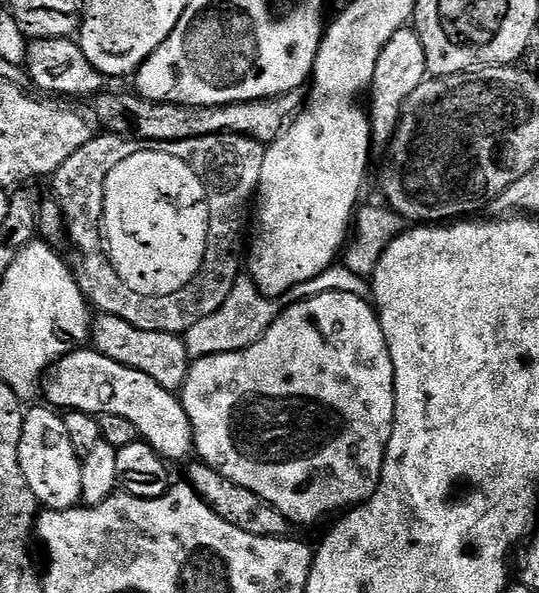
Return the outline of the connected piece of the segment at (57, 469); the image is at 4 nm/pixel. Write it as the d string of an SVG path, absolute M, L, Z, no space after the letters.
M49 405L34 406L25 411L20 432L20 468L26 477L28 488L32 488L35 498L46 510L73 510L82 502L81 466L76 448L72 448L72 440L68 440L68 428L64 428L64 417L57 409Z

